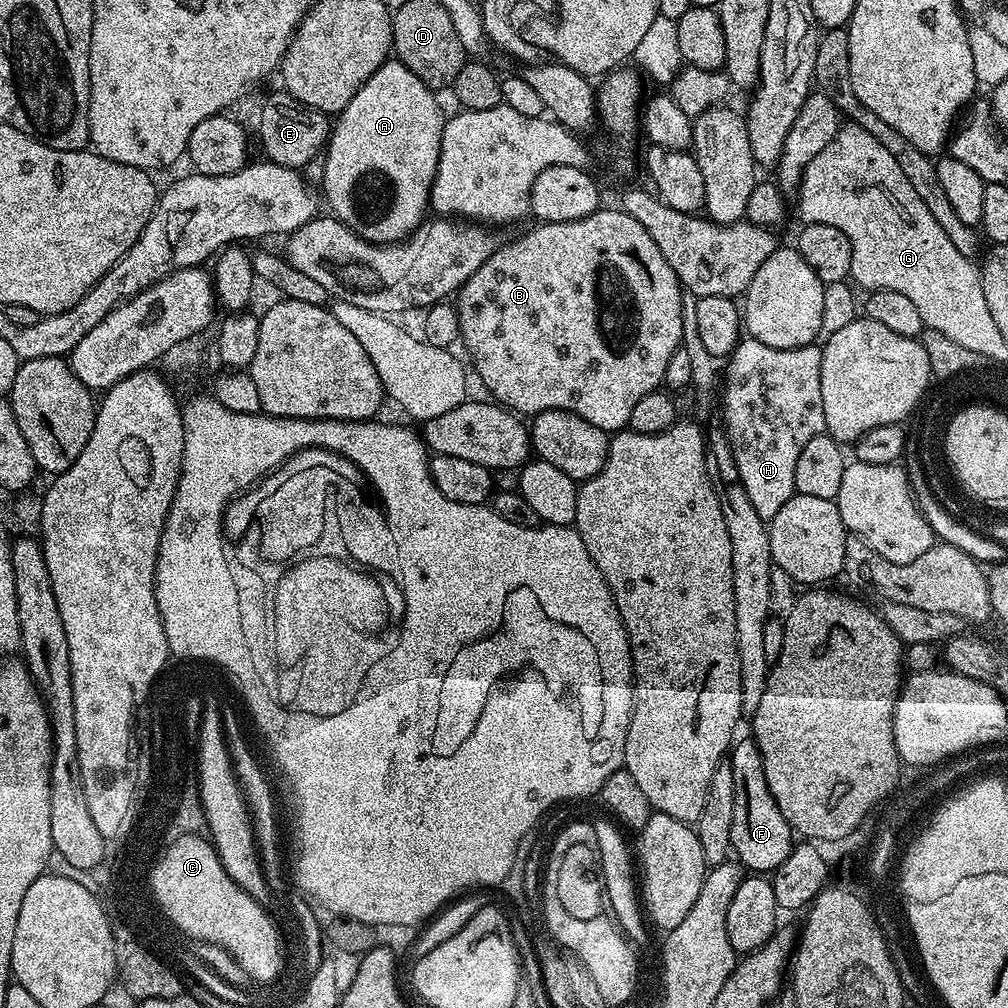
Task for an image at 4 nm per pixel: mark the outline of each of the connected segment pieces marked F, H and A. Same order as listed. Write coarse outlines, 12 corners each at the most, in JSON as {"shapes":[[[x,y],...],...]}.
{"shapes":[[[737,739],[735,859],[771,874],[791,854],[792,827],[770,794],[756,741]],[[741,339],[722,372],[738,478],[770,522],[825,435],[823,347]],[[385,60],[330,128],[322,196],[371,244],[425,223],[437,93]]]}

